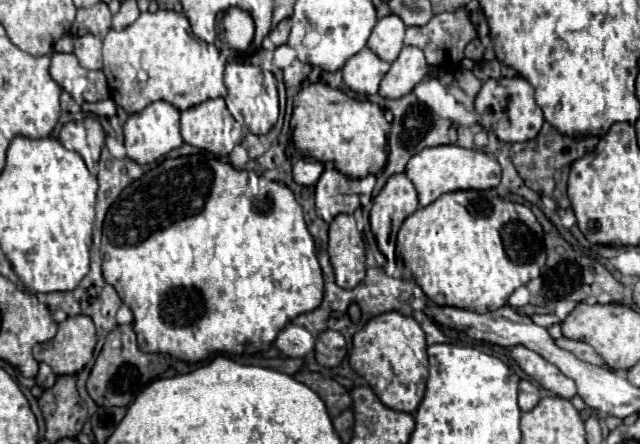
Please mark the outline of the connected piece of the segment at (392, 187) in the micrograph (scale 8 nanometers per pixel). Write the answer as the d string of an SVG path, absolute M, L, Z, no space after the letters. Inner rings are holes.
M395 174L387 180L387 184L381 188L381 192L373 198L373 208L371 208L371 230L377 238L377 246L386 258L385 274L394 278L404 278L405 267L402 260L396 258L397 230L403 224L407 216L411 216L419 208L417 192L413 182L407 178L407 174ZM401 264L401 265L400 265Z

